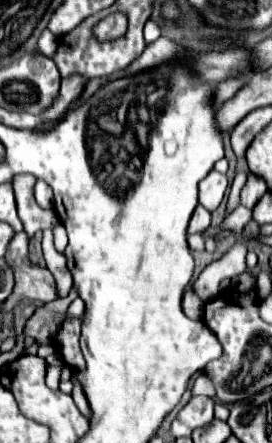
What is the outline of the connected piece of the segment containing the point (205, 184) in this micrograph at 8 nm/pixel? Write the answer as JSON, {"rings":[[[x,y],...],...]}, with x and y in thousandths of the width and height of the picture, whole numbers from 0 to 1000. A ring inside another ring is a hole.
{"rings":[[[779,384],[728,415],[728,460],[743,460],[757,474],[787,479],[801,470],[801,460],[824,447],[824,433],[842,422],[835,397]]]}

